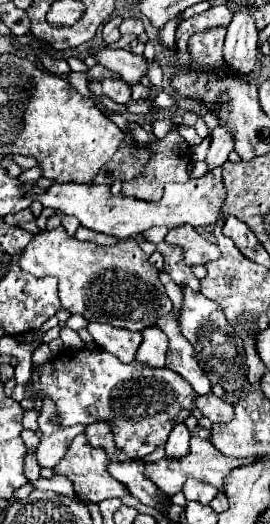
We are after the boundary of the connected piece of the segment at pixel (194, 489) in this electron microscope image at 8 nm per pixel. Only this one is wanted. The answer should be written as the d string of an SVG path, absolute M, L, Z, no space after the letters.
M189 479L185 481L183 485L183 493L187 497L187 501L197 501L197 503L203 503L203 505L209 505L211 499L219 493L217 487L205 483L205 481L199 481L199 479Z

